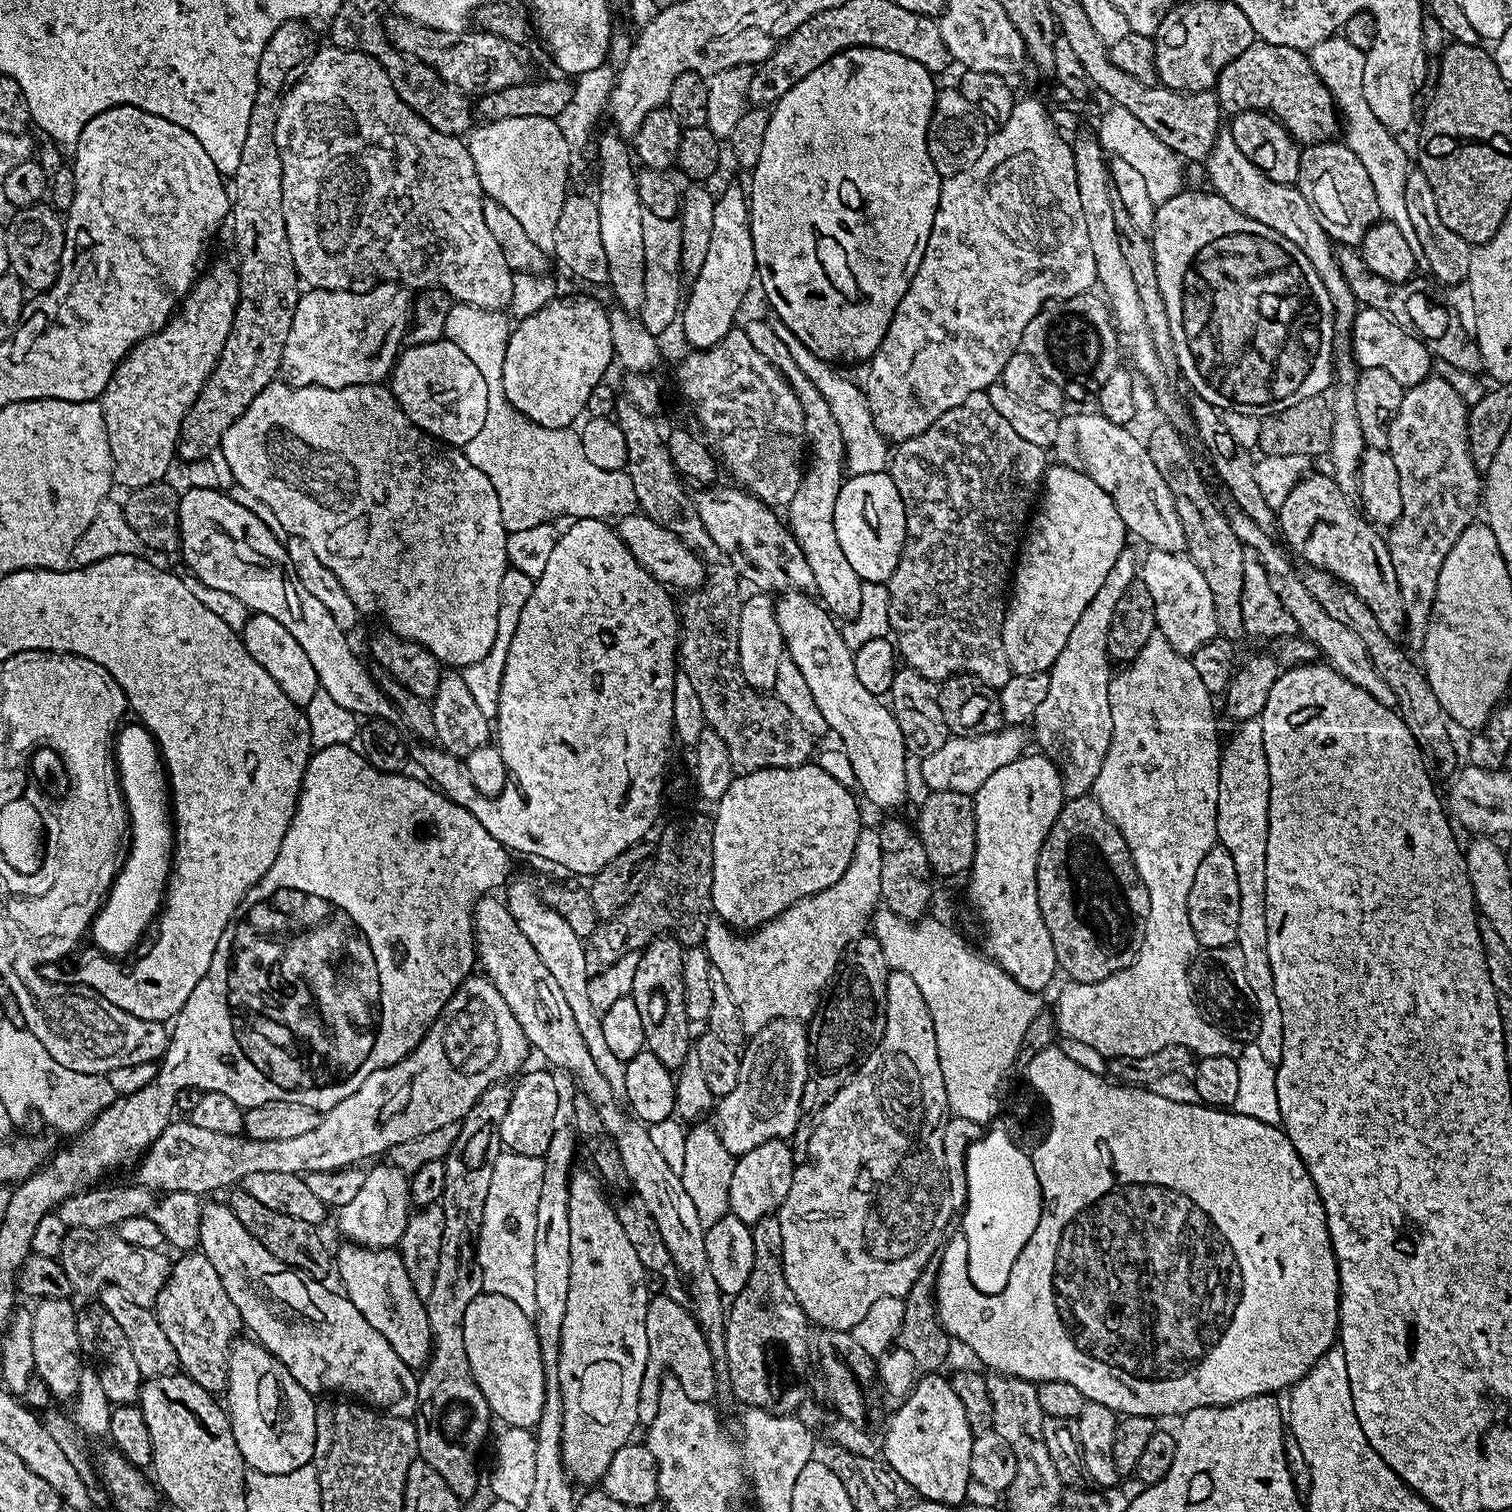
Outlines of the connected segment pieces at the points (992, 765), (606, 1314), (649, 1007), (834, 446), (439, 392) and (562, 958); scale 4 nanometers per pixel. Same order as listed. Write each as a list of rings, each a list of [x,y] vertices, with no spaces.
[[[1005,726],[997,732],[981,736],[949,735],[944,746],[939,747],[934,754],[921,759],[920,776],[924,779],[925,789],[954,790],[974,794],[994,774],[994,770],[1002,770],[1002,766],[1010,766],[1019,756],[1025,755],[1028,740],[1024,737],[1025,729],[1020,726]]]
[[[573,1171],[569,1181],[570,1200],[568,1209],[570,1210],[570,1298],[566,1298],[566,1322],[562,1326],[562,1346],[560,1347],[559,1362],[559,1382],[560,1393],[562,1394],[562,1406],[565,1408],[564,1421],[562,1422],[562,1458],[564,1467],[568,1469],[569,1477],[573,1481],[581,1480],[584,1484],[592,1484],[603,1481],[606,1470],[610,1466],[610,1458],[622,1447],[633,1439],[632,1431],[638,1428],[640,1419],[638,1418],[638,1394],[642,1386],[642,1378],[646,1370],[648,1361],[648,1339],[646,1338],[646,1310],[650,1299],[646,1273],[642,1262],[638,1262],[638,1254],[634,1254],[634,1246],[630,1238],[626,1238],[626,1230],[622,1230],[622,1222],[618,1222],[616,1209],[606,1197],[600,1193],[602,1184],[591,1171]]]
[[[667,934],[651,940],[640,952],[631,994],[634,1006],[638,1006],[638,1015],[642,1018],[642,1034],[647,1051],[652,1052],[664,1066],[673,1070],[683,1069],[689,1063],[690,1053],[694,1048],[693,1025],[686,1014],[682,986],[685,951],[685,945]]]
[[[752,320],[743,325],[743,330],[750,338],[750,343],[758,350],[758,354],[762,354],[766,362],[770,362],[781,372],[798,394],[798,400],[802,402],[806,437],[811,448],[810,463],[798,486],[798,494],[794,494],[794,498],[788,503],[786,524],[802,546],[806,562],[810,562],[810,570],[814,570],[815,591],[824,607],[836,618],[856,617],[862,606],[862,590],[865,585],[860,576],[854,574],[854,566],[846,562],[846,554],[842,554],[842,546],[838,546],[838,534],[834,534],[834,502],[838,502],[840,487],[846,479],[846,449],[838,418],[834,418],[830,402],[822,398],[822,390],[818,390],[818,386],[814,386],[814,382],[810,382],[806,374],[802,374],[802,366],[794,362],[790,349],[784,345],[782,338],[778,338],[771,323],[768,325],[760,320]]]
[[[446,338],[405,347],[390,373],[390,387],[400,409],[423,432],[445,445],[468,444],[470,438],[475,438],[482,429],[486,419],[486,378],[482,378],[478,366],[474,366],[474,362],[470,362],[470,358]]]
[[[515,880],[507,885],[506,903],[514,922],[518,922],[518,930],[526,934],[526,939],[530,942],[530,946],[534,946],[538,958],[542,958],[546,970],[550,970],[550,975],[557,980],[567,1004],[570,1005],[574,1023],[580,1024],[580,1016],[592,1016],[592,1020],[599,1020],[601,1013],[596,1012],[594,1006],[590,1006],[588,989],[590,973],[586,966],[584,940],[578,934],[574,934],[574,930],[570,930],[570,925],[563,921],[562,914],[558,914],[558,910],[554,910],[544,901],[538,884],[536,888],[532,880]]]

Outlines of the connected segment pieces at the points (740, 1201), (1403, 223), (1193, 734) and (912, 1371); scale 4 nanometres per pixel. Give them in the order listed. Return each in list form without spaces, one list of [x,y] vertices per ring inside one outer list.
[[[782,1140],[762,1142],[762,1146],[754,1146],[754,1150],[735,1161],[728,1206],[731,1215],[737,1216],[742,1223],[751,1226],[758,1223],[763,1216],[773,1215],[786,1198],[786,1194],[790,1194],[794,1159],[792,1160],[792,1152],[788,1146]]]
[[[1344,92],[1344,105],[1341,108],[1348,108],[1348,117],[1342,122],[1352,124],[1352,140],[1346,145],[1356,157],[1364,156],[1362,166],[1365,167],[1366,174],[1369,174],[1371,184],[1374,186],[1381,215],[1398,226],[1405,235],[1406,242],[1409,242],[1414,256],[1421,259],[1422,246],[1417,241],[1414,226],[1410,223],[1410,214],[1406,211],[1405,180],[1408,177],[1410,165],[1408,165],[1405,150],[1396,142],[1397,137],[1378,122],[1378,118],[1368,116],[1370,108],[1364,108],[1364,104],[1360,104],[1360,96],[1356,96],[1356,92]]]
[[[1158,630],[1142,646],[1142,650],[1124,667],[1120,673],[1111,677],[1108,693],[1110,694],[1110,710],[1112,711],[1112,721],[1114,730],[1110,738],[1110,748],[1106,758],[1102,762],[1102,770],[1098,770],[1098,778],[1092,784],[1091,795],[1095,796],[1096,801],[1106,810],[1106,814],[1118,826],[1122,838],[1126,838],[1126,846],[1132,855],[1134,866],[1150,894],[1150,918],[1146,918],[1146,934],[1142,946],[1136,955],[1136,961],[1130,966],[1126,966],[1117,976],[1111,976],[1101,982],[1101,984],[1078,984],[1075,982],[1065,983],[1065,988],[1061,990],[1060,997],[1054,1005],[1055,1021],[1059,1031],[1064,1036],[1078,1038],[1078,1042],[1086,1042],[1086,1046],[1094,1046],[1098,1054],[1105,1058],[1112,1056],[1125,1056],[1128,1060],[1136,1060],[1139,1056],[1152,1056],[1155,1052],[1160,1052],[1163,1048],[1189,1048],[1193,1052],[1193,1057],[1201,1056],[1236,1056],[1238,1052],[1237,1041],[1233,1040],[1228,1033],[1217,1028],[1215,1023],[1209,1022],[1202,1015],[1193,995],[1192,986],[1188,982],[1190,965],[1198,952],[1198,945],[1194,938],[1194,930],[1190,930],[1190,918],[1188,917],[1188,899],[1190,898],[1190,886],[1194,883],[1194,873],[1198,870],[1198,862],[1206,858],[1206,854],[1212,849],[1212,845],[1217,843],[1216,838],[1216,811],[1218,810],[1218,774],[1220,773],[1220,754],[1222,751],[1221,737],[1216,737],[1216,712],[1212,709],[1213,693],[1206,690],[1202,683],[1202,678],[1198,678],[1194,670],[1191,659],[1183,656],[1181,652],[1176,652],[1170,642]]]
[[[933,1258],[918,1274],[914,1286],[902,1298],[902,1326],[898,1330],[896,1339],[876,1360],[876,1374],[881,1389],[895,1386],[901,1397],[907,1397],[914,1390],[916,1383],[926,1375],[935,1373],[948,1356],[948,1331],[942,1326],[940,1315],[936,1309],[936,1275],[940,1269],[939,1259]]]

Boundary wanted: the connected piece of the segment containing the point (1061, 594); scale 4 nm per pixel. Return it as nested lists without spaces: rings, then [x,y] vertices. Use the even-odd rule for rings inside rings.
[[[1056,464],[1045,471],[1042,499],[1023,537],[1010,584],[1010,603],[1004,613],[1002,646],[1006,646],[1006,658],[1013,673],[1038,674],[1051,669],[1058,654],[1062,654],[1062,646],[1066,646],[1066,638],[1070,638],[1070,630],[1074,630],[1078,618],[1082,618],[1082,610],[1090,606],[1090,598],[1094,598],[1102,582],[1106,582],[1106,574],[1110,574],[1114,562],[1118,562],[1118,554],[1126,551],[1124,536],[1126,529],[1118,507],[1111,494],[1098,486],[1093,478],[1064,464]]]

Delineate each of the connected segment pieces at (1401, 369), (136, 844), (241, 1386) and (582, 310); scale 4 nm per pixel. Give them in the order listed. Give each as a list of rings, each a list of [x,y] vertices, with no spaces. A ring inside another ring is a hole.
[[[1361,307],[1352,322],[1350,335],[1352,335],[1350,351],[1361,369],[1381,368],[1386,370],[1386,374],[1392,375],[1396,381],[1404,385],[1405,389],[1427,380],[1433,371],[1434,360],[1424,341],[1402,330],[1402,326],[1398,326],[1393,320],[1386,318],[1386,314],[1378,310]]]
[[[138,722],[131,723],[123,725],[114,740],[118,786],[129,813],[130,852],[90,929],[97,949],[108,956],[130,951],[151,920],[153,923],[164,900],[174,858],[174,826],[163,759],[152,733]]]
[[[247,1339],[233,1343],[228,1359],[226,1411],[232,1422],[234,1442],[238,1442],[238,1450],[251,1471],[290,1474],[312,1464],[318,1404],[313,1393],[294,1382],[294,1374],[290,1374],[278,1358],[270,1355],[255,1339]]]
[[[561,295],[555,300],[551,300],[546,306],[542,306],[542,310],[538,310],[534,314],[523,317],[519,321],[520,324],[511,329],[508,333],[508,345],[506,346],[506,362],[502,362],[502,385],[506,390],[506,396],[509,398],[510,403],[513,404],[517,410],[523,415],[526,415],[537,423],[538,426],[552,427],[552,428],[566,428],[575,425],[575,420],[579,418],[580,412],[582,413],[587,409],[588,399],[594,390],[594,386],[598,386],[605,379],[604,371],[607,370],[611,364],[614,364],[615,348],[614,341],[611,338],[611,326],[609,309],[603,308],[596,300],[575,300],[572,296]]]

